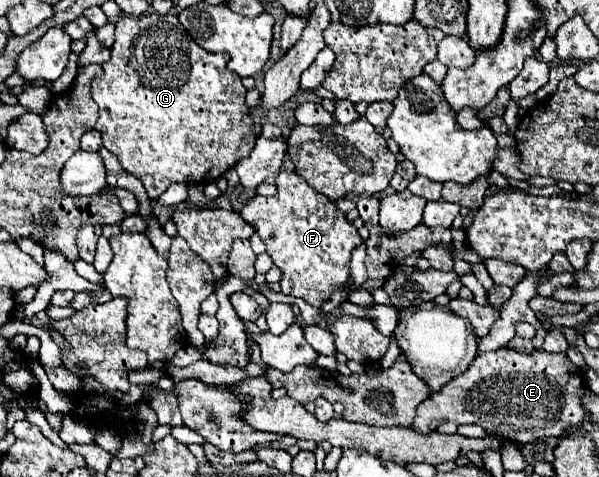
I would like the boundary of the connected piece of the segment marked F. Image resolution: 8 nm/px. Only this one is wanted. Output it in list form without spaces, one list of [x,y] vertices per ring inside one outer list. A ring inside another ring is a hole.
[[[279,172],[275,184],[275,196],[255,196],[241,210],[241,216],[257,228],[257,234],[267,246],[267,254],[281,270],[281,292],[303,298],[307,304],[321,308],[337,290],[349,286],[351,250],[361,244],[361,236],[357,228],[347,222],[345,214],[337,210],[329,198],[315,192],[301,176]]]

